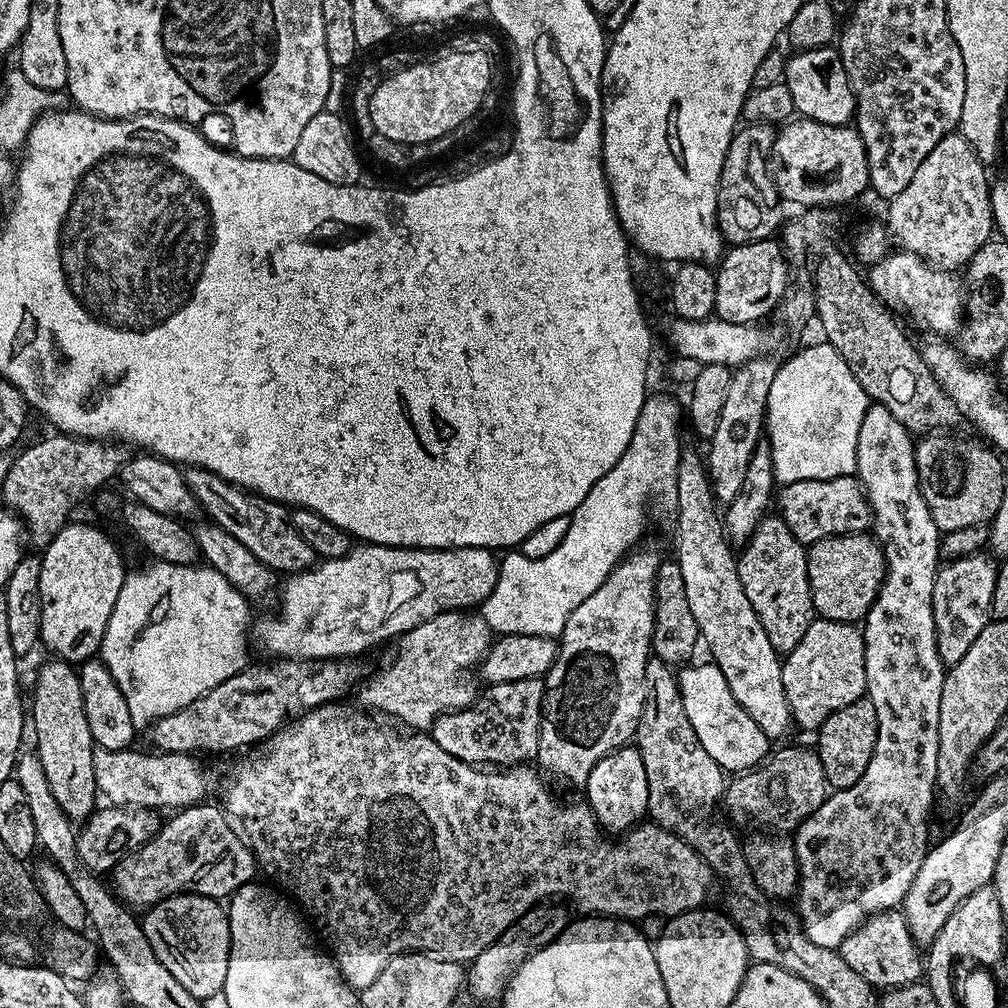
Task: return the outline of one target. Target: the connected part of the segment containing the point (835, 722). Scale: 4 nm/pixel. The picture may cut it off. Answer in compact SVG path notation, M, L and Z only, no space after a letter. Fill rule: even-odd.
M867 698L850 702L850 706L842 706L842 710L834 710L826 722L818 729L815 752L820 755L829 789L849 788L862 778L870 758L874 754L874 746L878 738L878 714L874 714L874 706Z

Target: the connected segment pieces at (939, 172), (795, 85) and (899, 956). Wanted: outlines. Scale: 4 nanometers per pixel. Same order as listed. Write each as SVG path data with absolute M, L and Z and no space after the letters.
M951 132L926 158L910 178L902 194L891 197L886 227L897 249L918 254L929 264L945 270L963 269L987 240L993 239L992 197L986 165L961 136Z
M835 47L796 50L787 57L783 82L789 87L795 111L805 120L826 122L830 126L848 124L856 115L856 96Z
M903 911L875 912L856 927L839 946L839 954L873 989L901 988L915 984L922 976L922 952L912 940Z

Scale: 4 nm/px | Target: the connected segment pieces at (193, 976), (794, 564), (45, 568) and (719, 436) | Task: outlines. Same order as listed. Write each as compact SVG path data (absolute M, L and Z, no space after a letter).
M195 894L168 896L143 913L142 925L158 960L174 974L178 982L182 982L182 986L186 986L186 990L190 990L190 994L194 994L194 998L202 1002L223 992L226 966L230 962L230 926L225 905L219 899Z
M768 514L760 519L747 544L739 549L736 565L738 578L742 578L742 586L746 590L746 598L750 598L750 606L754 606L754 614L758 614L758 622L762 622L766 630L766 638L770 638L770 646L774 646L780 654L794 650L794 646L802 642L802 634L806 634L814 619L808 581L808 553L805 545L800 544L798 538L794 538L794 534L790 534L786 522L779 514Z
M65 524L54 542L50 542L40 556L40 644L48 647L53 657L69 662L93 659L100 651L125 575L124 560L120 557L115 542L102 529L95 528L92 524Z
M765 354L732 368L730 391L726 393L726 402L718 418L718 430L714 430L707 441L708 452L706 451L706 467L708 479L712 482L712 495L721 505L728 505L738 494L738 489L746 478L746 466L750 466L754 446L758 446L765 435L770 385L773 384L774 374L780 366L779 359L775 360L772 354Z

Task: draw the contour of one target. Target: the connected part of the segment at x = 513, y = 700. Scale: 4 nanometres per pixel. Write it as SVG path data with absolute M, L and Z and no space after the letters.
M522 678L518 682L489 684L465 708L437 716L430 735L442 750L467 764L477 766L515 766L535 757L540 745L540 711L544 701L544 682Z

